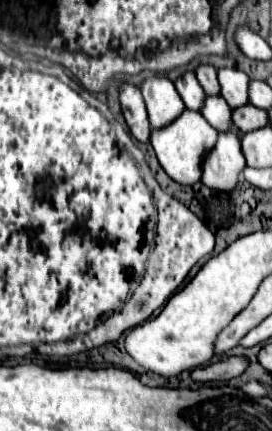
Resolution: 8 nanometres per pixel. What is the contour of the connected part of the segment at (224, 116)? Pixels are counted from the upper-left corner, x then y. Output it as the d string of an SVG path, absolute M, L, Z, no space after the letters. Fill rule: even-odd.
M207 97L205 105L201 109L201 115L217 129L217 131L231 131L233 121L231 121L231 109L223 97Z

